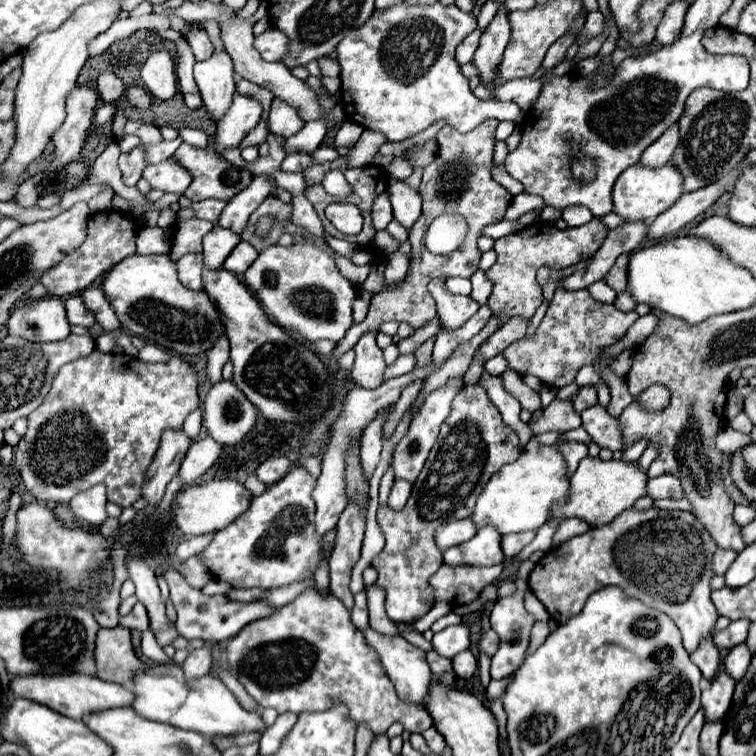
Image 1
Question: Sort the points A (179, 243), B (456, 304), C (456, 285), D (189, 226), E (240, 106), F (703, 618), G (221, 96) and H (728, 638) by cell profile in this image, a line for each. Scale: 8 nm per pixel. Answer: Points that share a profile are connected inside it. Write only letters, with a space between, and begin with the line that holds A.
A D
B
C
E
F
G
H

